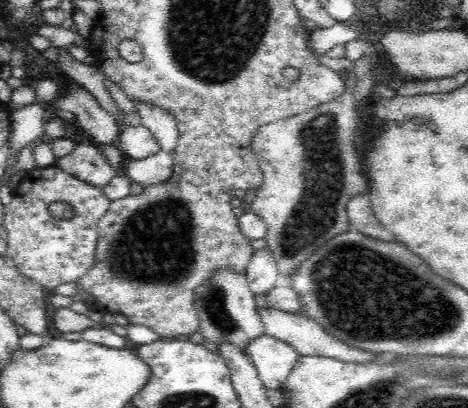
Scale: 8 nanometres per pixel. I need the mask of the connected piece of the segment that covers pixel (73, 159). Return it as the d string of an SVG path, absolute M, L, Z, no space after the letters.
M77 143L72 152L58 158L56 165L76 178L102 188L117 174L96 147Z

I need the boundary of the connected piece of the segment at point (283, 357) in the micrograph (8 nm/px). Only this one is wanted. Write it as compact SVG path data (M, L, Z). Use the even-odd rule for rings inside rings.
M266 335L252 340L246 353L258 369L258 377L265 388L271 389L281 389L286 384L301 356L290 344Z

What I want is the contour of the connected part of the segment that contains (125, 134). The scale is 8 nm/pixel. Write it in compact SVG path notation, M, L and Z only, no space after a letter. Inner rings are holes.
M144 125L123 126L117 140L117 148L131 160L148 158L160 150L160 144L154 139L152 131Z

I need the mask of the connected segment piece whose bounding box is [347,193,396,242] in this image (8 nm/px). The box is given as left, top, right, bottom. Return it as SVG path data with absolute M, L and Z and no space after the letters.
M368 193L352 196L347 204L349 230L362 233L370 239L394 242L396 238L390 232L386 232L386 228L376 218L371 209L370 198L366 194Z

